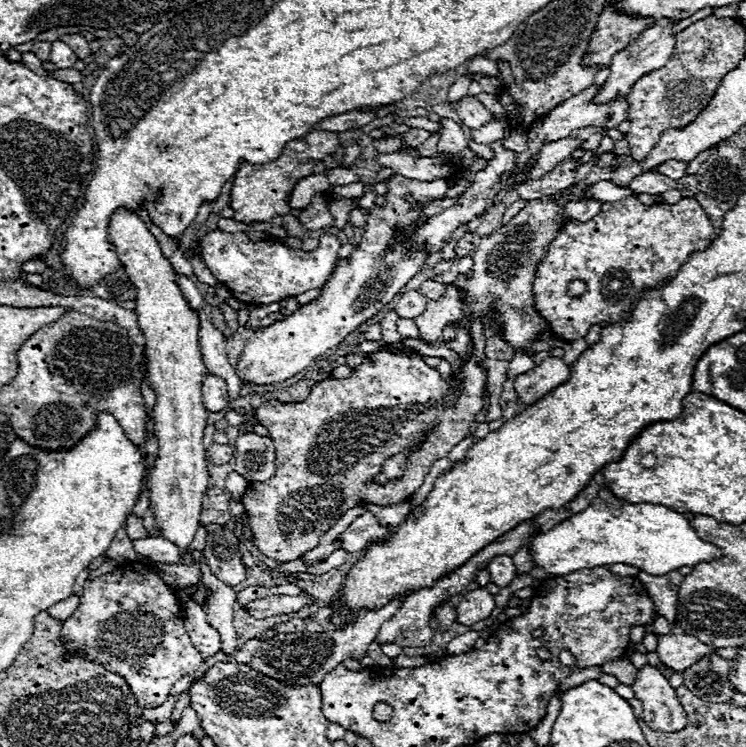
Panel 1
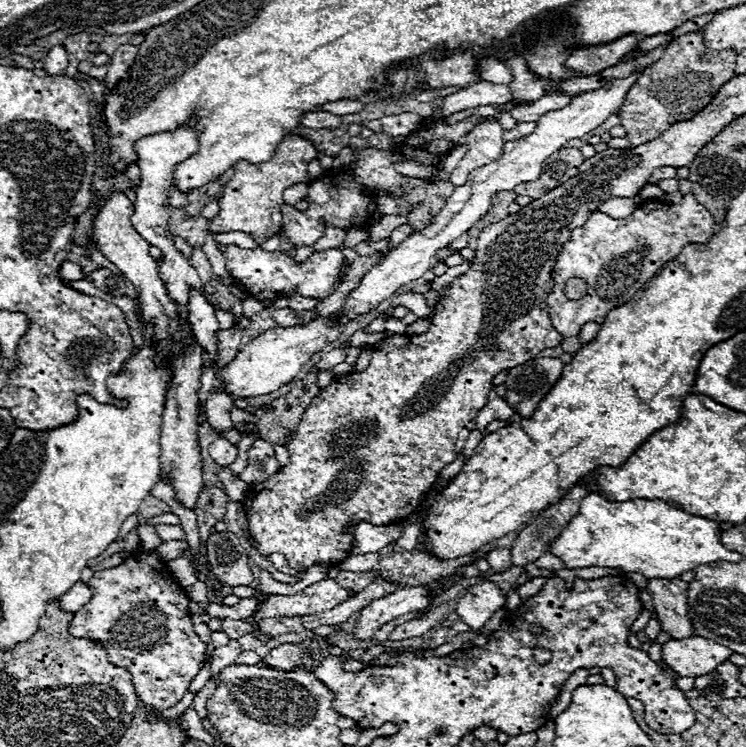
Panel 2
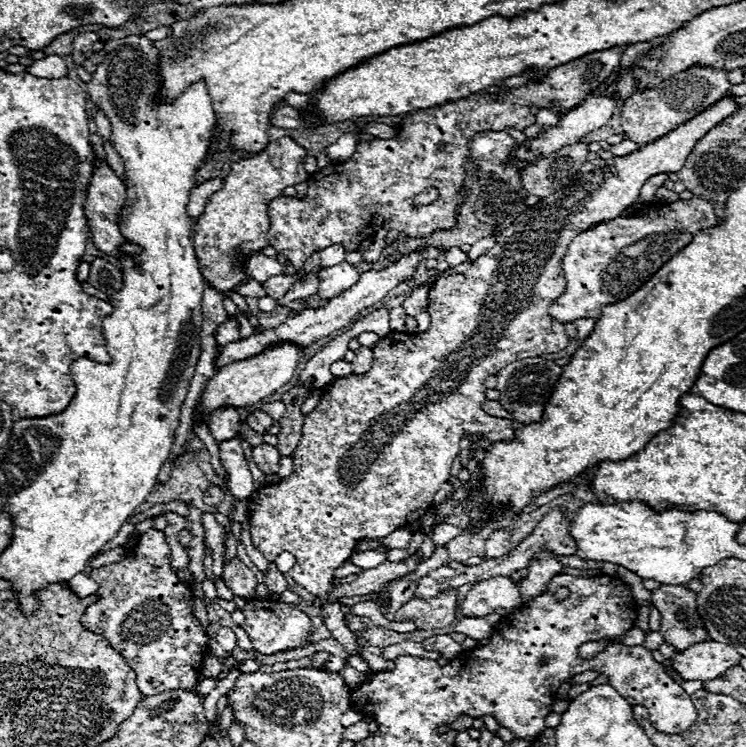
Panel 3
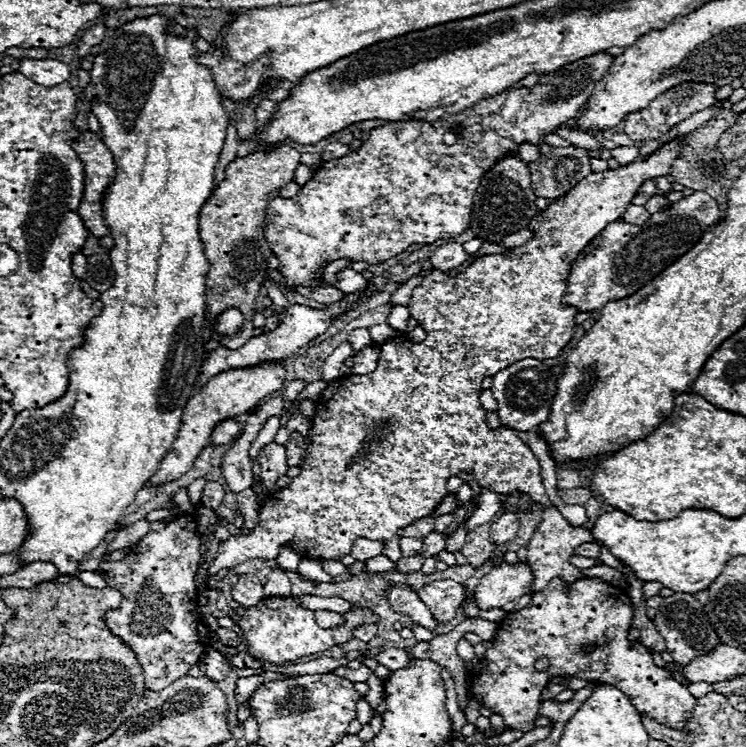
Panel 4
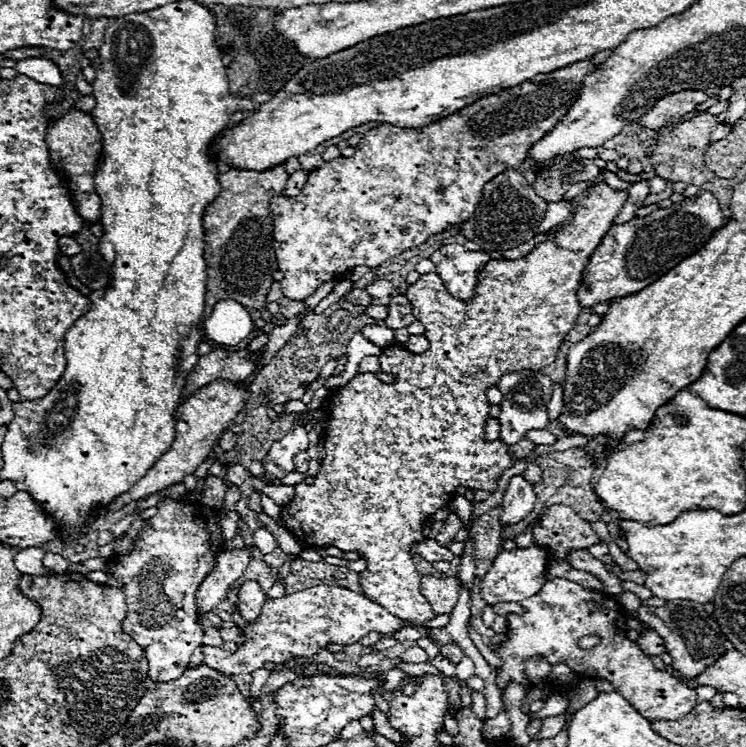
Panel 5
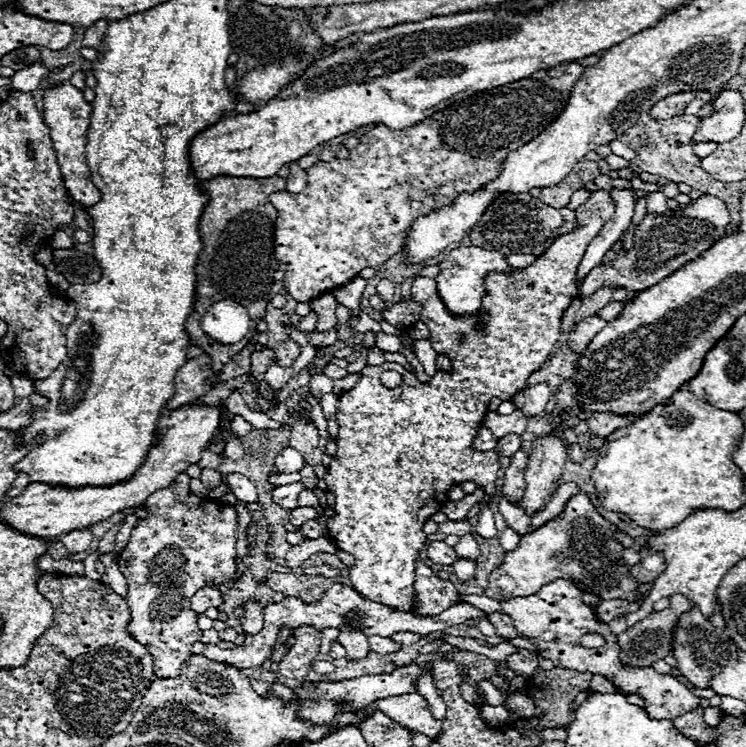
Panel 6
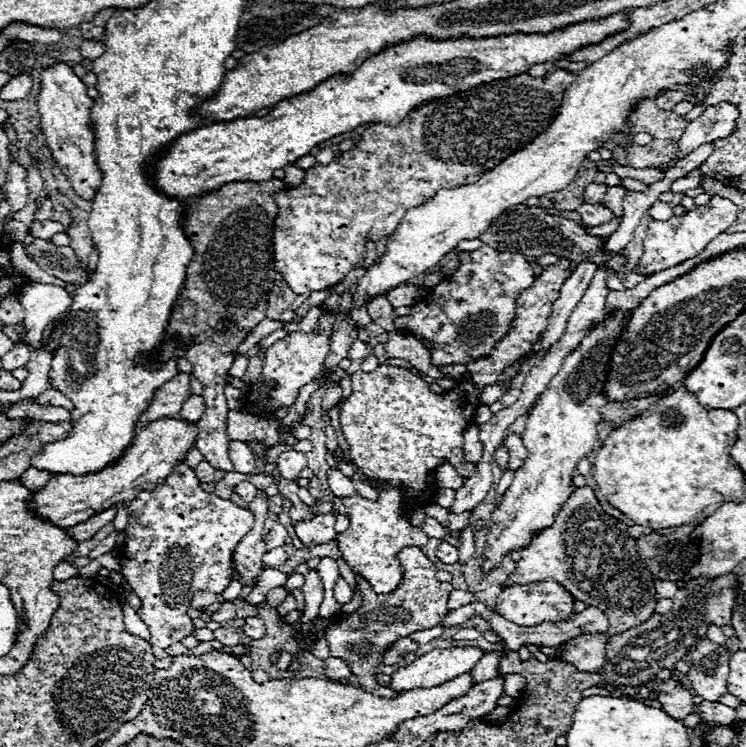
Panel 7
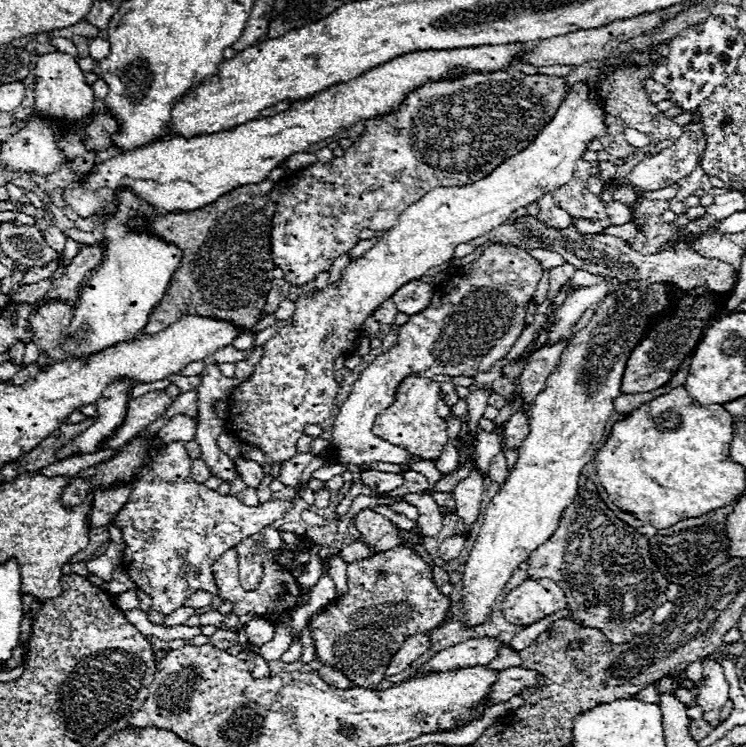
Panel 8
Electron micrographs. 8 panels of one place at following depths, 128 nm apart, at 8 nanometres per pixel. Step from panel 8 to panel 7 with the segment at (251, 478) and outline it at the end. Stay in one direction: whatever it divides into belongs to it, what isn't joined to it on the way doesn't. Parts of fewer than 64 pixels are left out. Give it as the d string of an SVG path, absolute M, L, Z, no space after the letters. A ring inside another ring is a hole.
M230 440L228 456L230 456L236 472L240 472L240 474L254 474L254 470L256 470L256 458L252 456L250 448L244 442Z

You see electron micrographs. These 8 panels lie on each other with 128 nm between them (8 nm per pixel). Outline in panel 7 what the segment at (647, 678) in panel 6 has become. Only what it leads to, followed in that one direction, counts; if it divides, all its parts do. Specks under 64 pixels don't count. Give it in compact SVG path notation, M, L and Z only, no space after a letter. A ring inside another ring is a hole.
M542 580L542 582L504 588L504 592L496 598L494 610L518 626L536 626L540 622L558 622L572 618L574 616L572 606L574 606L574 598L558 582ZM600 632L568 640L564 644L566 650L558 658L572 662L582 672L600 672L606 662L606 654L604 654L606 642L608 642L608 636ZM654 676L650 682L646 682L646 686L654 692L660 692L662 710L666 710L666 714L670 714L672 718L682 720L682 718L686 718L686 714L692 712L692 708L694 708L692 696L676 680L666 680L666 682L658 684L658 678Z

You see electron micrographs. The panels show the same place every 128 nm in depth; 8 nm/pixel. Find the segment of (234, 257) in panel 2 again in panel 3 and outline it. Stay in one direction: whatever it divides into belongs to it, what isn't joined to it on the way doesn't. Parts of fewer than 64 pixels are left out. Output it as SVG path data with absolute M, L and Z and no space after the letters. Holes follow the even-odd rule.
M254 254L246 262L246 272L256 282L266 282L270 276L284 274L284 266L276 262L276 258L268 258L264 254ZM340 262L336 266L324 268L318 272L320 276L320 286L318 286L318 296L322 298L336 298L338 294L342 294L344 290L348 290L350 286L354 286L360 278L360 274L356 272L354 266L350 266L348 262Z

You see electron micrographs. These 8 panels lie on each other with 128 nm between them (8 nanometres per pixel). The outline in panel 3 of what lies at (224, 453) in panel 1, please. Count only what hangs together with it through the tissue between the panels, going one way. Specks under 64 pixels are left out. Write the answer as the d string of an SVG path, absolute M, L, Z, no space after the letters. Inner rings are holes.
M238 438L230 442L220 442L220 460L228 474L227 489L234 498L250 498L254 494L252 474L248 468L248 460L244 456L242 442Z

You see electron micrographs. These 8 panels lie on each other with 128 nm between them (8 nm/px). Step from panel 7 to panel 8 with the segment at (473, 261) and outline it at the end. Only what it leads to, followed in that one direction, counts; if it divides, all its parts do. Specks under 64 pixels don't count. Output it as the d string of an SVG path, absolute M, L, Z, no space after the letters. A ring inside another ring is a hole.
M490 246L480 258L458 268L454 276L438 284L430 306L410 316L404 326L398 326L398 342L384 352L384 358L376 358L360 374L352 394L340 406L340 412L334 418L334 438L330 446L334 462L344 466L360 466L368 462L408 464L412 470L426 476L432 488L440 480L434 462L410 458L408 450L378 438L372 432L376 416L394 402L398 386L406 376L476 376L502 360L526 326L526 308L532 302L542 274L542 264L526 250L514 246Z

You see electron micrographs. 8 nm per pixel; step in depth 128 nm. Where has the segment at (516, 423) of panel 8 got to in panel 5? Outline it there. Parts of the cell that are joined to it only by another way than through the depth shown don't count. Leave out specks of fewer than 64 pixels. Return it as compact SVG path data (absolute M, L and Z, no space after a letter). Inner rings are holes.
M522 474L512 476L508 490L504 494L504 500L502 500L500 520L512 526L520 522L526 514L530 514L534 504L536 504L536 494L532 490L532 484L528 484L528 480Z

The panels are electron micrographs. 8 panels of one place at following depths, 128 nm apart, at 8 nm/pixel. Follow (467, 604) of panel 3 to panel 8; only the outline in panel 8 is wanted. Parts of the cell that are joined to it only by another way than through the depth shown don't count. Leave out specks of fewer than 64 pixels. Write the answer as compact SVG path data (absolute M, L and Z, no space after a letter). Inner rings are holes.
M590 480L562 512L558 530L530 554L528 564L532 580L550 578L558 582L578 624L598 628L612 644L624 644L634 636L648 634L654 626L654 610L668 602L666 588L670 582L652 560L648 538L638 536L632 526L618 520Z

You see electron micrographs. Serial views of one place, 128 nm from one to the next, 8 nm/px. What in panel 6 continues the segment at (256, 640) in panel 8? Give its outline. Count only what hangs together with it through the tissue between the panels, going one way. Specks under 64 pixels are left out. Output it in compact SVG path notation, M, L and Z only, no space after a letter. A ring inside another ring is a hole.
M246 602L244 614L242 614L242 630L244 634L258 634L262 630L264 618L262 618L262 608L256 602Z

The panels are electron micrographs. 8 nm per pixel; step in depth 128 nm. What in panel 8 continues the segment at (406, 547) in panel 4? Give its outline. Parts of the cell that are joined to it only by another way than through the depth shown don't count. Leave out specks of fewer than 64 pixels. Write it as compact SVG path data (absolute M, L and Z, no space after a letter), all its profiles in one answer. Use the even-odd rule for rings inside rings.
M460 532L460 534L452 536L452 538L446 538L446 540L440 542L440 546L438 546L438 556L440 556L442 560L446 560L446 562L452 560L452 558L456 558L456 556L464 550L466 542L468 542L468 538L466 538L464 532Z

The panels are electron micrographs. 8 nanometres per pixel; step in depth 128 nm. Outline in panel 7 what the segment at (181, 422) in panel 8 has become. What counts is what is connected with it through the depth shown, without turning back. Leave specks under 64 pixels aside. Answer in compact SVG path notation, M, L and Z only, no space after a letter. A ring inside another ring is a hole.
M190 396L190 398L184 402L184 406L182 406L182 410L178 412L178 416L174 416L174 418L182 418L182 420L186 420L186 422L198 422L200 410L204 410L202 398L200 398L200 396Z

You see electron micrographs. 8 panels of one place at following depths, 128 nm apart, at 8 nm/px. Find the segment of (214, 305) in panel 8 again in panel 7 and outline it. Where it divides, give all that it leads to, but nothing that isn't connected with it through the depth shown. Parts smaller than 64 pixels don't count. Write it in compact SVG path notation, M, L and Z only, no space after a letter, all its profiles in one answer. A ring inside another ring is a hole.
M266 180L266 182L230 182L230 184L224 184L220 190L212 192L212 194L204 194L202 198L188 198L184 200L184 208L186 208L186 214L184 214L184 234L186 238L190 238L192 246L194 246L194 258L190 262L190 266L186 268L186 282L182 284L182 290L180 290L180 296L178 296L178 302L172 306L172 312L170 312L170 322L168 322L168 334L172 336L180 336L182 340L186 342L192 342L190 348L186 350L188 356L186 360L190 360L194 364L194 378L198 378L204 386L204 392L202 392L202 398L204 398L204 404L206 404L206 410L202 414L202 418L198 420L198 436L196 436L196 448L202 452L204 460L210 462L214 468L218 470L224 470L224 472L234 472L232 468L232 462L228 458L228 432L226 432L226 414L228 414L228 404L226 404L226 398L224 398L224 386L226 386L226 372L228 368L232 366L232 356L230 352L234 352L238 348L238 344L248 336L248 332L262 320L266 318L266 302L268 302L268 294L270 294L270 288L272 288L272 282L276 280L276 270L274 270L274 252L272 252L272 230L274 230L274 220L276 220L276 214L278 214L278 206L274 204L274 190L282 190L284 188L284 182L282 180Z

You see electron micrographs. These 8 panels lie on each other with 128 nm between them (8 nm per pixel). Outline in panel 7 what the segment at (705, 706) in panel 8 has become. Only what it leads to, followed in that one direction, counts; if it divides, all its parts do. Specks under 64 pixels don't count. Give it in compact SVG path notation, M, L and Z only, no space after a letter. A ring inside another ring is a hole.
M702 640L684 658L692 670L688 674L692 690L708 702L718 702L720 696L728 694L728 658L730 652L710 640Z

